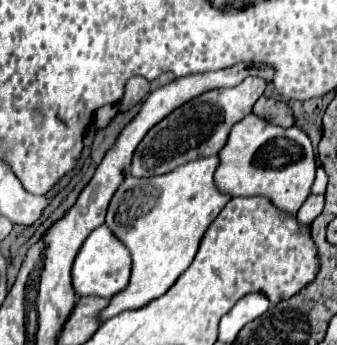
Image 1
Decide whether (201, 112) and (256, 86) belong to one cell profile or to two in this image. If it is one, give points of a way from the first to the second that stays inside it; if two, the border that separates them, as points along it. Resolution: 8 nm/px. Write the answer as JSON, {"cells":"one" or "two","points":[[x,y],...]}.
{"cells":"one","points":[[228,95]]}

